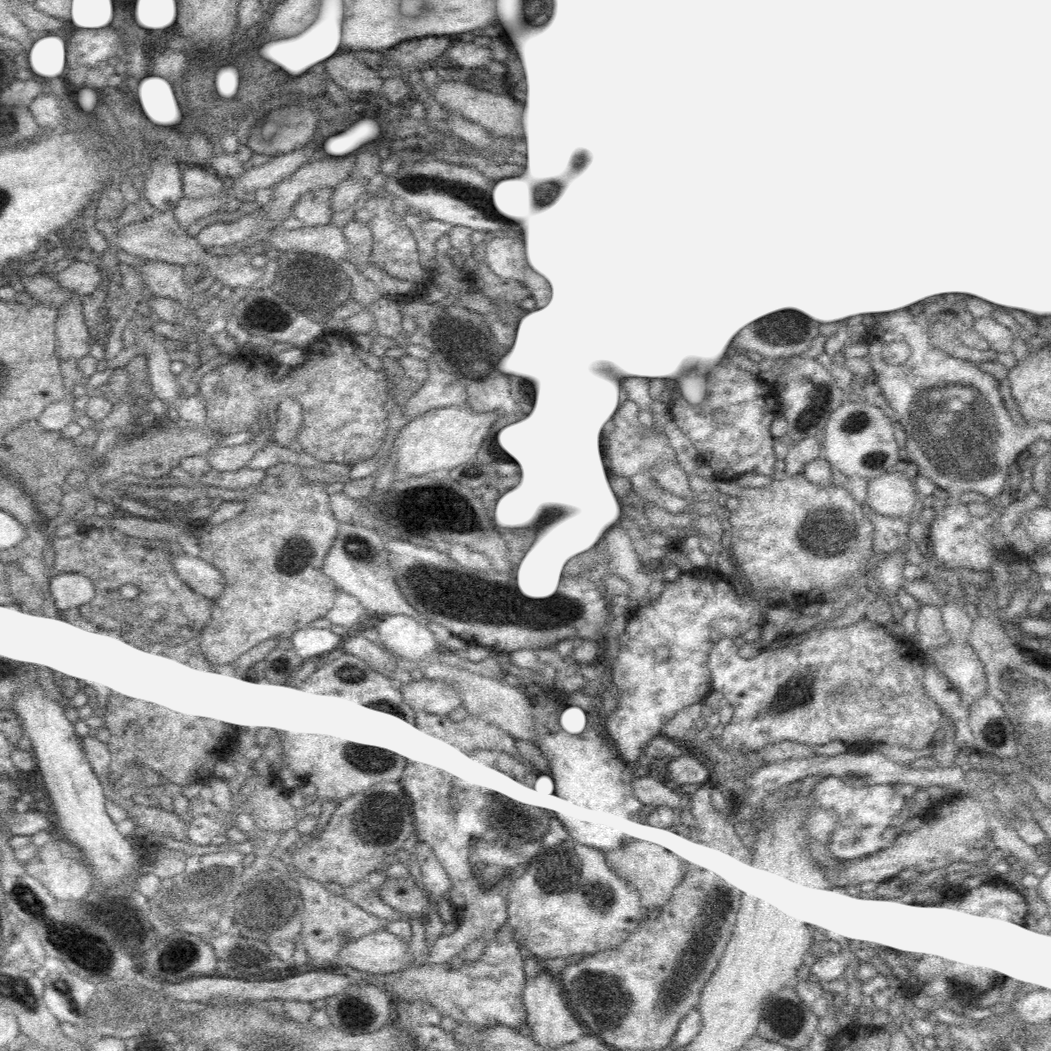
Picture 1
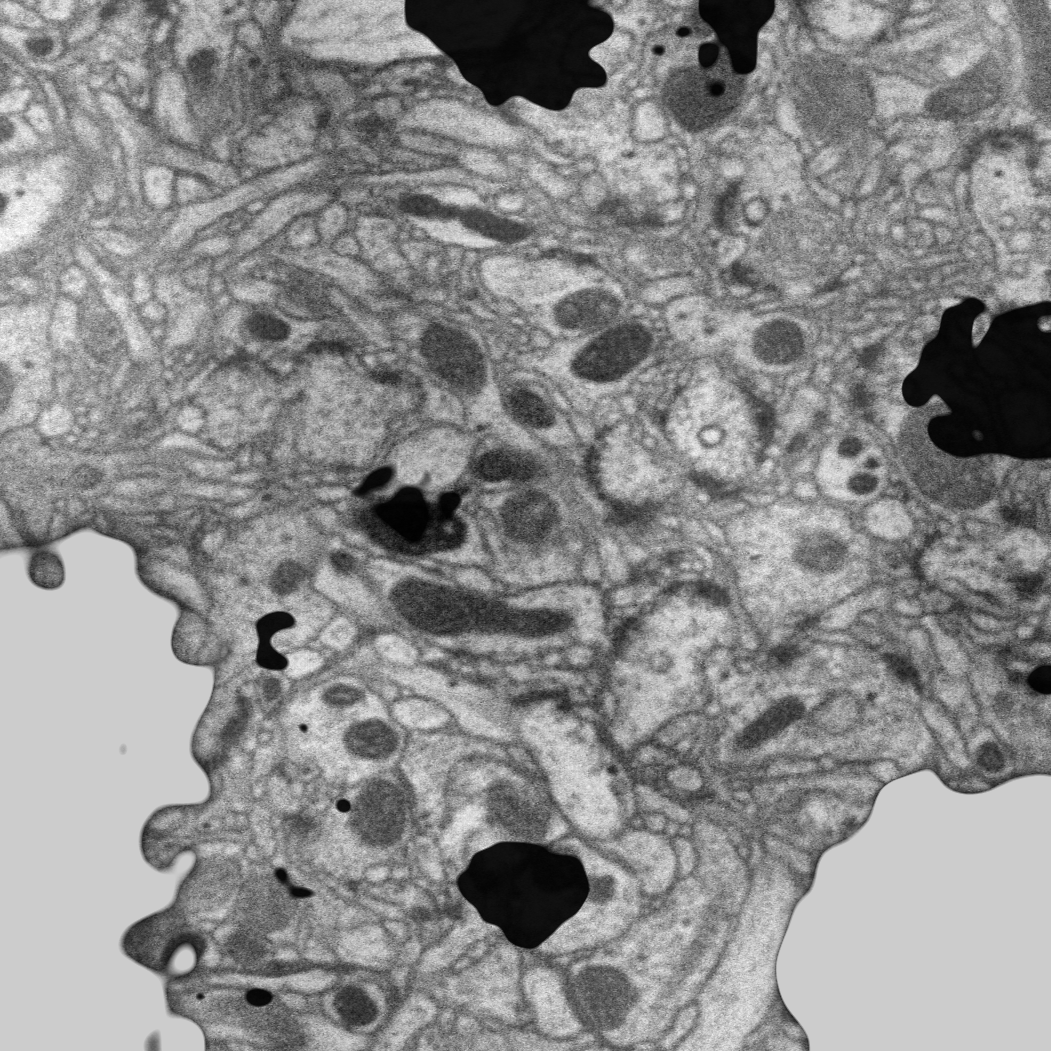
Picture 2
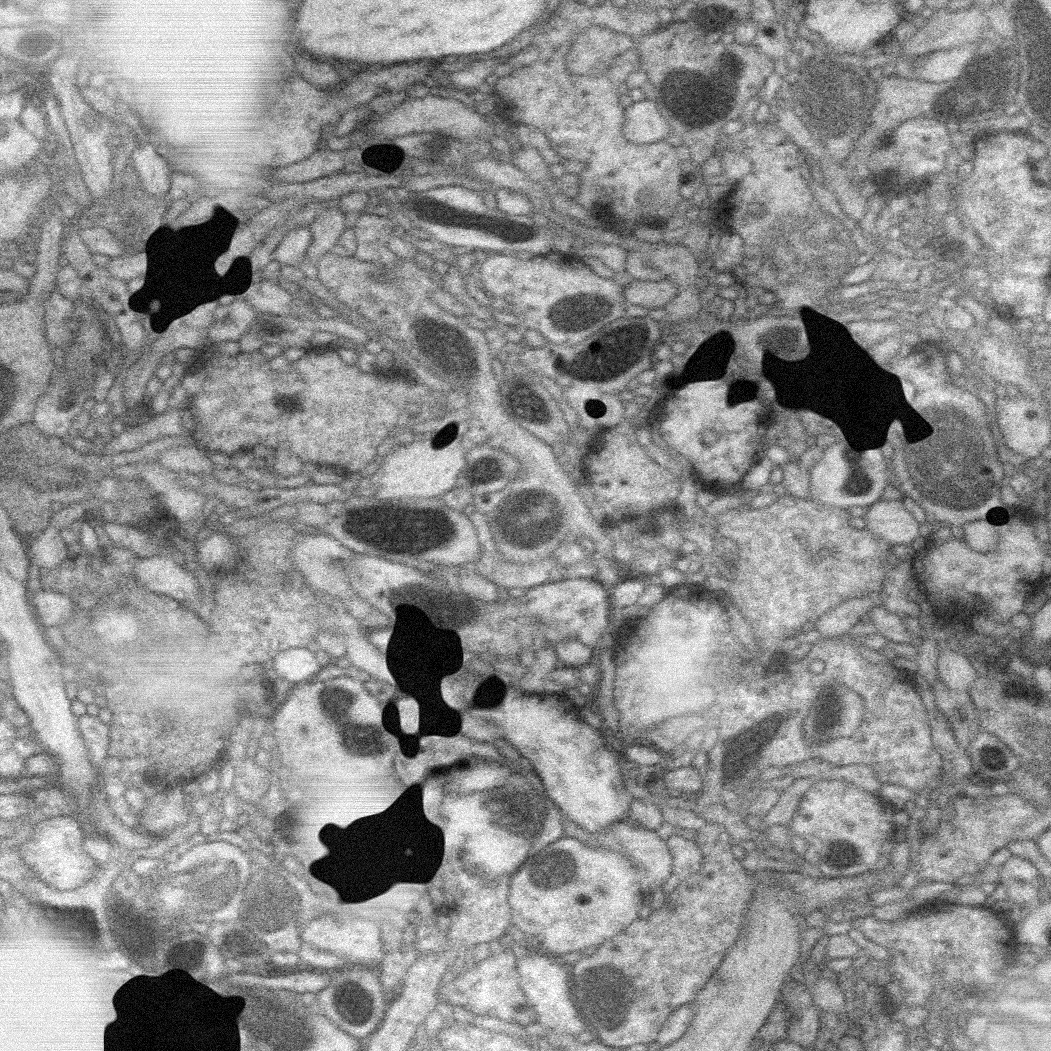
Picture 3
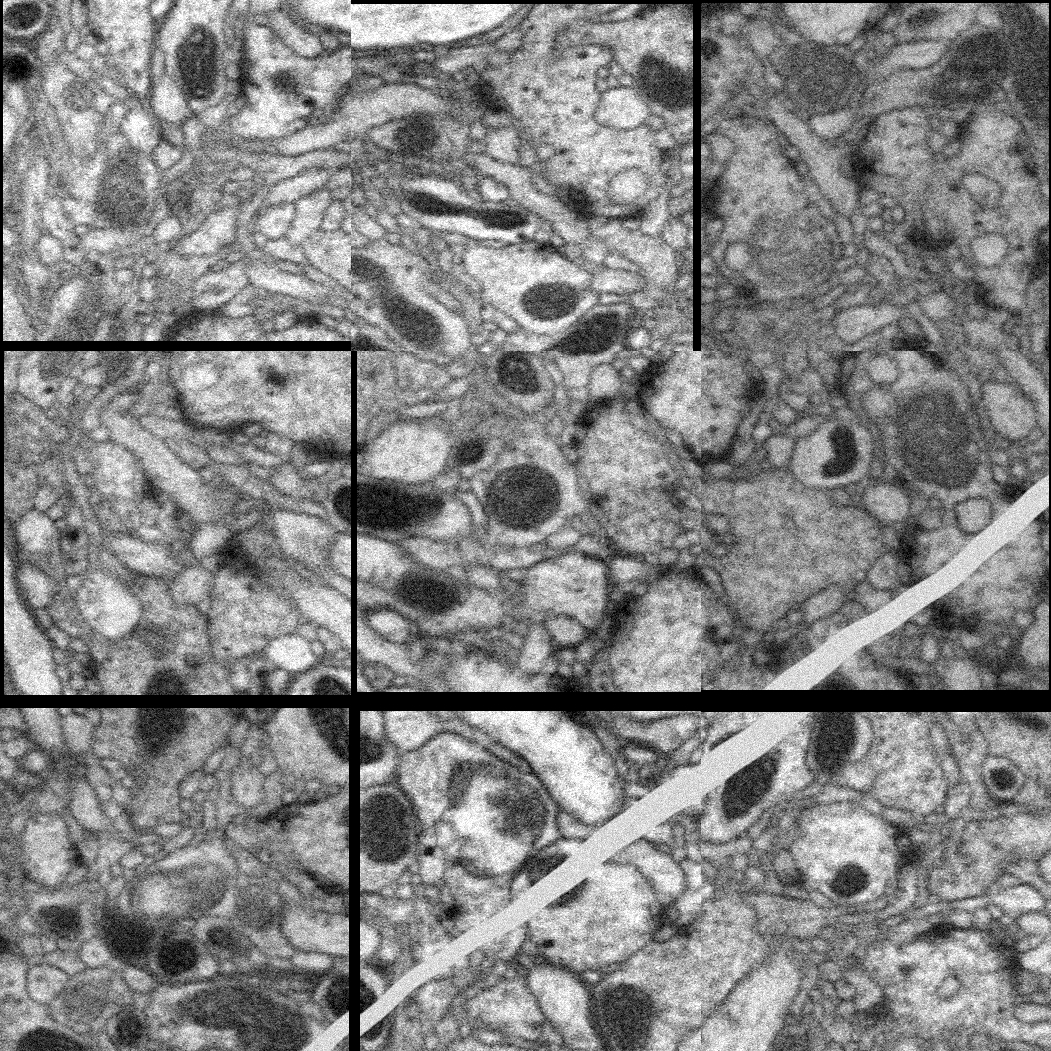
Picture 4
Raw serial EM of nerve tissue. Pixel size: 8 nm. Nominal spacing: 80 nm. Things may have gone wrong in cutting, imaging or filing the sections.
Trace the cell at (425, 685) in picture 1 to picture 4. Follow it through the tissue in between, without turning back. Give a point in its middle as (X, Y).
(410, 727)

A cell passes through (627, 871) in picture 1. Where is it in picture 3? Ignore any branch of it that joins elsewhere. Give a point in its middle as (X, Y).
(649, 854)

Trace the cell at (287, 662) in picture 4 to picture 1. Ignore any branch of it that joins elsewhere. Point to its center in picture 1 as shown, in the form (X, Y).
(310, 643)

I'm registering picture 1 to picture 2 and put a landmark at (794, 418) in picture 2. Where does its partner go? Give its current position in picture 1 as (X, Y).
(801, 397)

